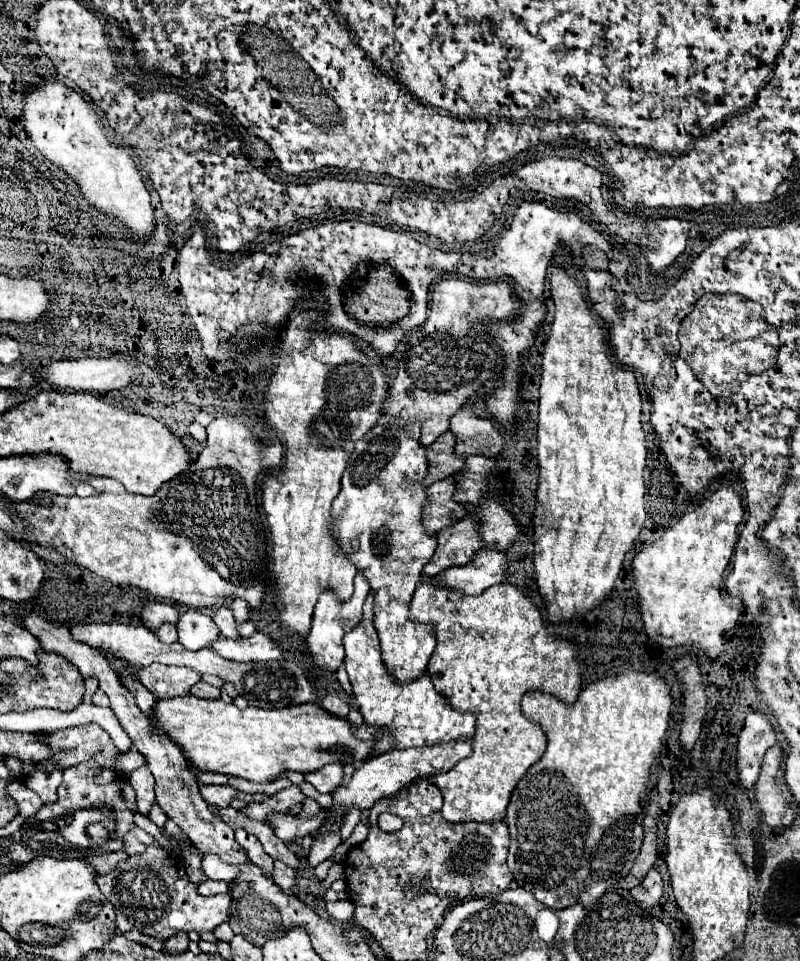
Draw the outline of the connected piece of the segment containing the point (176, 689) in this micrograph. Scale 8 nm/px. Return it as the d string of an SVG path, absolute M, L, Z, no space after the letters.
M150 664L140 670L138 680L156 696L156 698L176 698L186 696L190 688L200 682L202 674L192 668Z

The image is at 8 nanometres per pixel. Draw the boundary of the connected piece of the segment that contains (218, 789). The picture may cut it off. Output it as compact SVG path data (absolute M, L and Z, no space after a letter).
M200 786L200 794L208 804L216 804L218 808L228 808L236 798L236 790L228 790L226 786Z

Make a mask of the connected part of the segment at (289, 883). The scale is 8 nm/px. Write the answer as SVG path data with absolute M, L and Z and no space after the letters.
M276 862L274 864L274 882L284 892L290 892L296 886L296 872L294 872L294 868L290 868L290 866L282 864L282 862Z

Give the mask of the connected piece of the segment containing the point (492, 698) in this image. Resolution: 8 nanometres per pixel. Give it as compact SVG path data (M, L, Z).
M422 582L416 586L416 592L414 592L414 598L412 598L412 604L410 604L410 616L418 622L432 622L434 628L436 628L436 650L428 662L428 672L430 672L430 678L434 682L434 686L438 690L442 690L442 694L446 694L446 698L450 700L450 704L458 710L472 710L476 714L476 734L473 736L474 740L474 752L472 756L460 760L452 770L448 772L440 772L440 774L434 774L434 776L428 776L428 780L432 784L438 786L438 790L442 792L442 798L444 798L444 806L442 806L442 814L448 822L466 822L466 820L476 820L476 822L498 822L504 818L506 814L506 804L510 800L510 792L514 790L514 786L518 784L518 780L526 774L526 770L542 756L542 752L546 750L546 734L542 730L542 726L538 722L532 722L532 720L526 720L526 716L522 714L522 708L520 708L520 700L522 696L528 692L528 690L542 690L542 692L548 692L548 694L554 694L558 696L560 700L564 702L574 702L578 698L578 692L582 688L582 674L580 674L580 662L578 662L578 648L574 646L574 642L566 640L566 638L556 638L552 634L548 634L548 624L544 624L544 616L540 612L540 608L532 602L532 598L528 594L524 594L520 588L516 586L494 586L494 588L488 588L486 592L482 592L482 596L468 596L464 592L458 592L454 588L448 588L448 586L438 586L434 582Z

